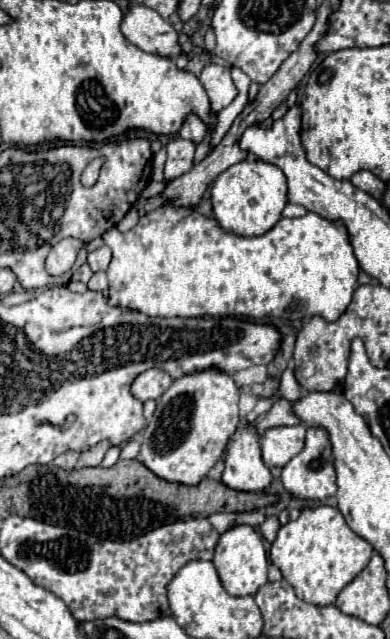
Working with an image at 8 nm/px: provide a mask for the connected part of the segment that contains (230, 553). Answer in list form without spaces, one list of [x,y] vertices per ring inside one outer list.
[[[241,524],[241,526],[229,528],[227,532],[223,532],[215,548],[213,564],[223,582],[223,588],[233,596],[255,596],[257,590],[267,582],[269,560],[267,560],[265,546],[253,526]]]

